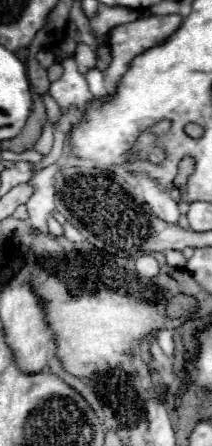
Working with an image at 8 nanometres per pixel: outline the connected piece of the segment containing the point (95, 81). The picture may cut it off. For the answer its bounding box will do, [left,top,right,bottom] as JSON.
[86,69,108,99]

